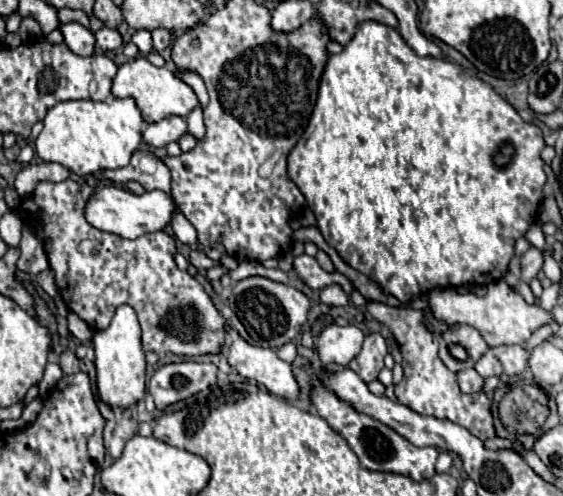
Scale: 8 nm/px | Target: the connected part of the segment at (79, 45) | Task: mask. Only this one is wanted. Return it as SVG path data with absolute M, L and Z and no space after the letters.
M70 22L70 24L60 24L58 28L62 30L66 46L74 54L80 54L80 56L92 56L94 54L96 36L86 26L82 26L78 22Z

